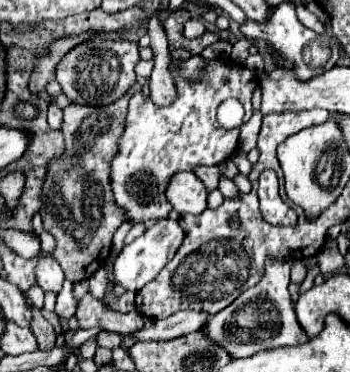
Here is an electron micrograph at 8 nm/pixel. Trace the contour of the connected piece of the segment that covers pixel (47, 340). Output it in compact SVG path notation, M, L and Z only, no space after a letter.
M30 305L30 307L34 309L34 311L32 311L30 331L34 333L34 337L36 337L36 341L38 341L38 349L48 351L48 349L52 349L52 347L54 347L54 343L56 343L56 333L54 333L52 325L44 319L42 311L40 311L40 309L36 309L34 305Z

